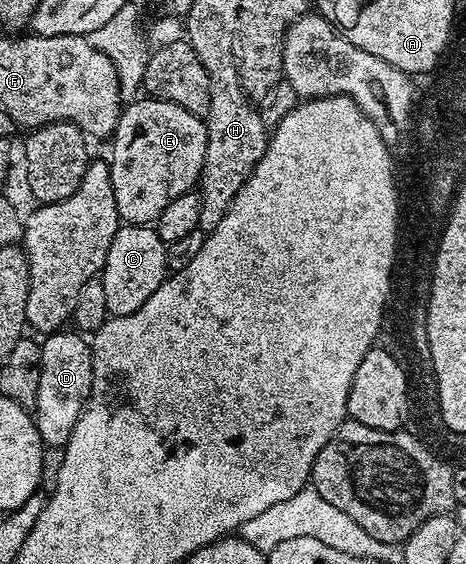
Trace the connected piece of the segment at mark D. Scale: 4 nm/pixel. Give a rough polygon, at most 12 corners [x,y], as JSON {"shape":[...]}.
{"shape":[[80,333],[41,342],[35,421],[65,447],[89,399],[93,352]]}

